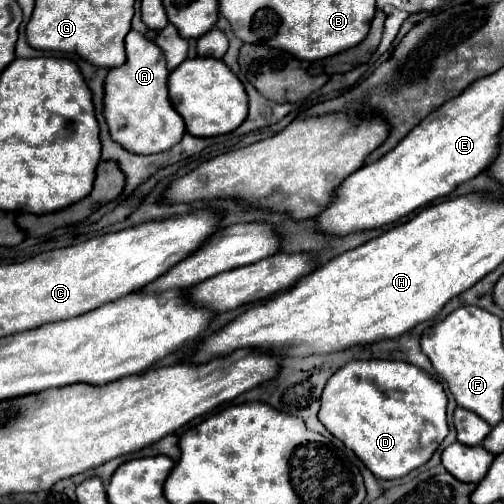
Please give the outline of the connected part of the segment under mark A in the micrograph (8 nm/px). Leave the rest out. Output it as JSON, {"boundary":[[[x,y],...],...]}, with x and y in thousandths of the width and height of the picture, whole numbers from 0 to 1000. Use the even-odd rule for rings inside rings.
{"boundary":[[[274,62],[250,69],[250,125],[218,137],[206,177],[206,232],[222,272],[262,296],[262,304],[321,304],[333,300],[369,264],[361,232],[345,220],[333,192],[333,133],[321,97]]]}

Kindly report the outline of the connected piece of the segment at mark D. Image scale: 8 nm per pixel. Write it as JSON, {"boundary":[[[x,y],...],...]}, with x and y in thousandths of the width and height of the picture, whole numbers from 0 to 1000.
{"boundary":[[[698,716],[675,728],[651,756],[639,780],[639,808],[631,819],[647,851],[671,867],[706,907],[742,938],[746,950],[790,950],[853,915],[873,875],[889,863],[885,835],[885,780],[881,768],[833,736],[833,728],[802,716]]]}

